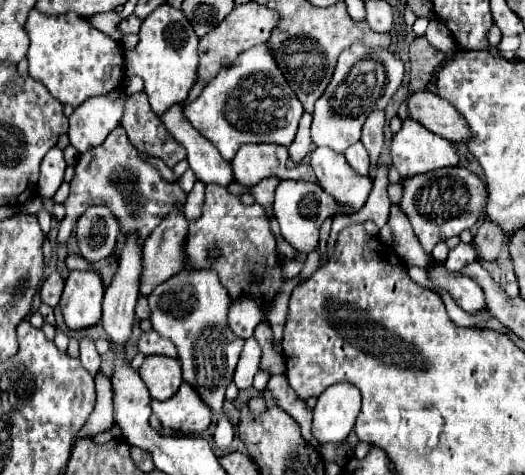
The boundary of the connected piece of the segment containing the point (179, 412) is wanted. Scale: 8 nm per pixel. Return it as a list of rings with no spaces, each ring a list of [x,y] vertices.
[[[182,381],[180,389],[168,401],[154,401],[152,411],[160,417],[162,427],[184,431],[184,433],[200,433],[210,427],[212,411],[208,405],[196,397],[196,389]]]

